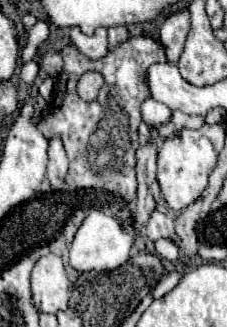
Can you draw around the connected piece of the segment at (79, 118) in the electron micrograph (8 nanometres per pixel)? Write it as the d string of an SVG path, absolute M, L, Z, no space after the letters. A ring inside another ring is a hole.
M131 37L109 54L99 60L90 60L81 55L76 47L67 45L63 51L63 73L57 79L55 97L51 113L47 113L37 129L45 139L61 139L65 153L69 157L67 183L75 189L97 189L107 191L113 197L123 199L121 207L121 227L129 229L133 223L133 201L137 197L137 179L135 179L135 151L137 127L141 123L139 105L150 96L147 85L147 69L153 63L165 63L165 49L161 43L149 37ZM87 71L99 71L105 79L101 95L97 101L87 103L77 95L77 77Z

